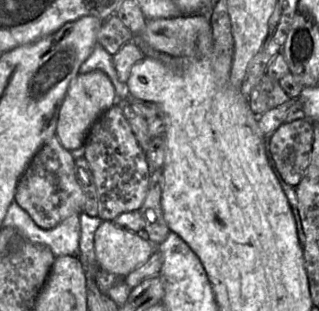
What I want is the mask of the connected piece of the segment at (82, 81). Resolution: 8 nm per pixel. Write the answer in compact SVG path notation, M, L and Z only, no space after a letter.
M102 71L78 74L70 83L61 104L56 127L56 136L61 145L73 152L83 148L87 134L101 114L116 104L116 92L109 77Z

